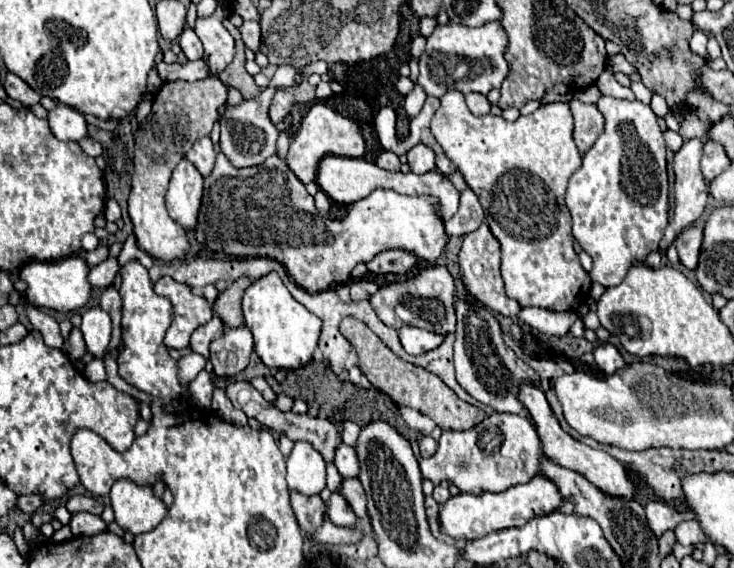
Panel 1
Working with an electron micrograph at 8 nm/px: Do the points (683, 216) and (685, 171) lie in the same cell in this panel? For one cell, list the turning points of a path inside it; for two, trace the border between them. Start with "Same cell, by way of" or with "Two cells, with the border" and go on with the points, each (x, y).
Same cell, by way of (691, 194)

